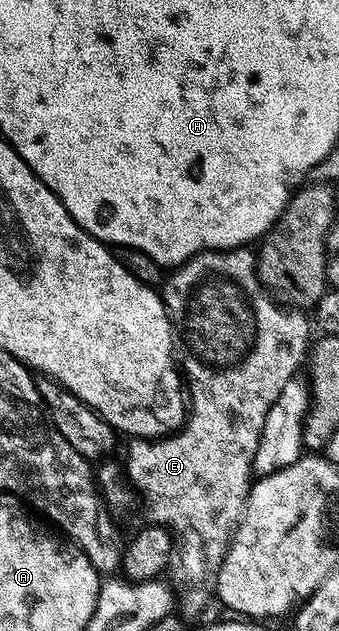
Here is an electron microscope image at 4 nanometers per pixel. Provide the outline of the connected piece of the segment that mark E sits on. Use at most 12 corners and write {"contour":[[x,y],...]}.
{"contour":[[253,249],[160,293],[186,341],[181,430],[124,472],[176,539],[180,606],[212,598],[264,420],[310,322]]}

